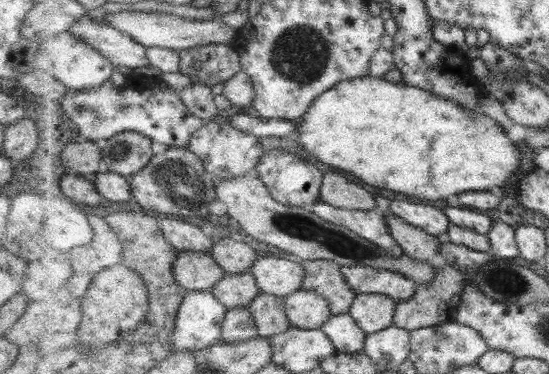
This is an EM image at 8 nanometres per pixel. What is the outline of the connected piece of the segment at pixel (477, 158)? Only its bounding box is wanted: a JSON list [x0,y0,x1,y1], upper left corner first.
[296,77,522,200]

